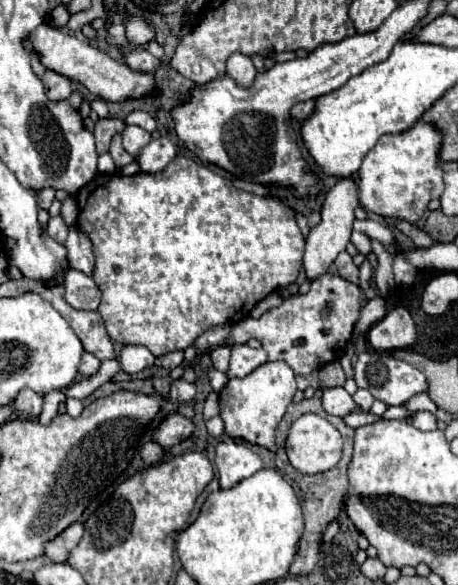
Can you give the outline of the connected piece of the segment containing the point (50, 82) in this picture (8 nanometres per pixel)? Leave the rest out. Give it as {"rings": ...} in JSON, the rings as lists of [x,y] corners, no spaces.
{"rings":[[[47,69],[41,79],[43,79],[43,85],[45,85],[45,93],[47,93],[47,97],[49,97],[51,101],[69,99],[69,95],[71,95],[71,91],[73,91],[69,77],[59,75],[59,73]]]}

